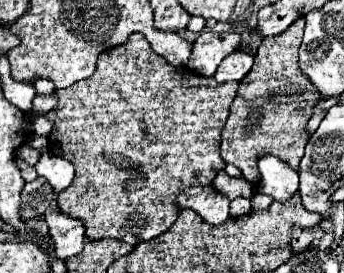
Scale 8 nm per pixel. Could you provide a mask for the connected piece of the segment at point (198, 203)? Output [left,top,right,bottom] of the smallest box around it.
[179,185,229,225]

